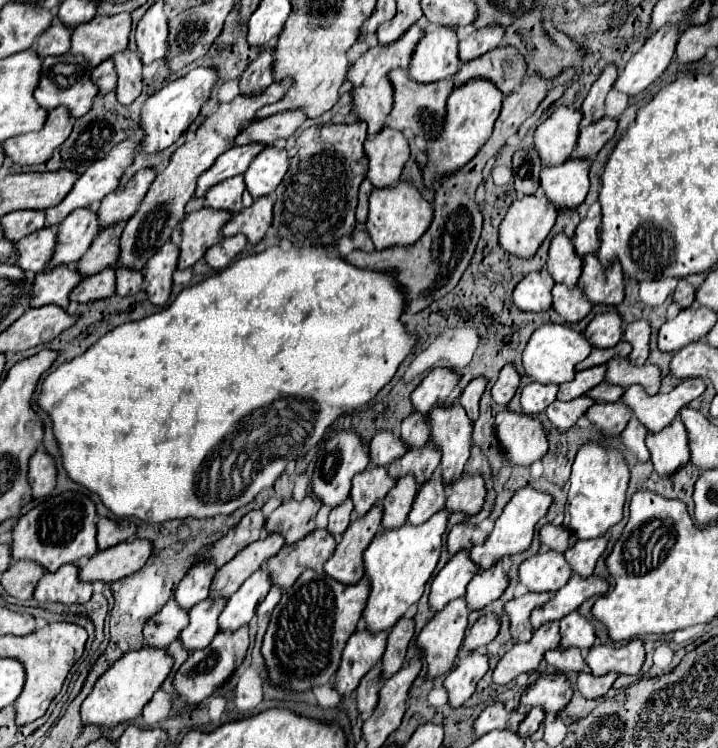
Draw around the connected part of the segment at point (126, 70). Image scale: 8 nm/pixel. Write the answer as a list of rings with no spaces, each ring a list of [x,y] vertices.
[[[122,51],[114,55],[118,85],[116,99],[122,105],[130,105],[142,93],[142,61],[138,51]]]

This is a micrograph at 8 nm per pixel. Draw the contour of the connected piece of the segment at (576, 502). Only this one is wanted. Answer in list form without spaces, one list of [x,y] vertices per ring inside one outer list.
[[[596,441],[584,443],[578,449],[572,465],[564,527],[574,531],[580,539],[594,539],[598,535],[608,533],[608,529],[622,519],[628,481],[630,481],[628,463],[618,449],[604,447]]]

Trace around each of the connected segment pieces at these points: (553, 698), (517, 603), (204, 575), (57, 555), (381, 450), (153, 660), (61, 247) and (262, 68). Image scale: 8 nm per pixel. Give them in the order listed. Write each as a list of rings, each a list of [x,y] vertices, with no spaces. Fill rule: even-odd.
[[[544,673],[522,693],[520,703],[526,707],[544,707],[546,713],[560,713],[572,697],[570,681],[564,673]]]
[[[526,593],[522,597],[514,597],[506,603],[504,613],[510,617],[510,633],[512,639],[518,641],[530,641],[532,627],[530,627],[530,613],[532,609],[544,605],[550,599],[550,593]]]
[[[208,561],[194,563],[176,589],[174,597],[178,605],[192,609],[192,605],[208,599],[208,589],[210,589],[214,573],[216,573],[214,563],[208,563]]]
[[[60,493],[46,497],[32,511],[22,515],[12,527],[12,559],[28,559],[54,573],[62,565],[78,563],[82,557],[92,557],[96,547],[96,507],[82,493]]]
[[[378,431],[374,435],[374,439],[370,441],[370,463],[378,463],[378,465],[390,465],[394,459],[402,457],[402,453],[406,453],[408,447],[406,443],[402,443],[402,439],[398,439],[398,435],[394,435],[392,431]]]
[[[142,647],[138,651],[130,651],[122,655],[94,685],[88,699],[82,703],[82,721],[86,725],[100,725],[112,727],[122,721],[132,721],[142,715],[144,705],[152,699],[156,689],[164,683],[170,675],[174,659],[168,655],[166,649],[158,647]]]
[[[90,209],[72,211],[60,225],[56,233],[56,247],[50,263],[44,271],[50,271],[58,265],[72,265],[86,253],[94,235],[98,235],[98,217]]]
[[[272,49],[262,51],[250,67],[240,75],[240,95],[260,95],[270,83],[274,83],[272,75]]]

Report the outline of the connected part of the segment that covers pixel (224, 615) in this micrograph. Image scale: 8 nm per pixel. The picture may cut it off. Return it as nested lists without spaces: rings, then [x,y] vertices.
[[[260,567],[228,599],[226,607],[220,613],[220,629],[238,629],[242,625],[246,625],[254,617],[260,601],[266,597],[270,587],[272,587],[270,573],[266,571],[266,567]]]

